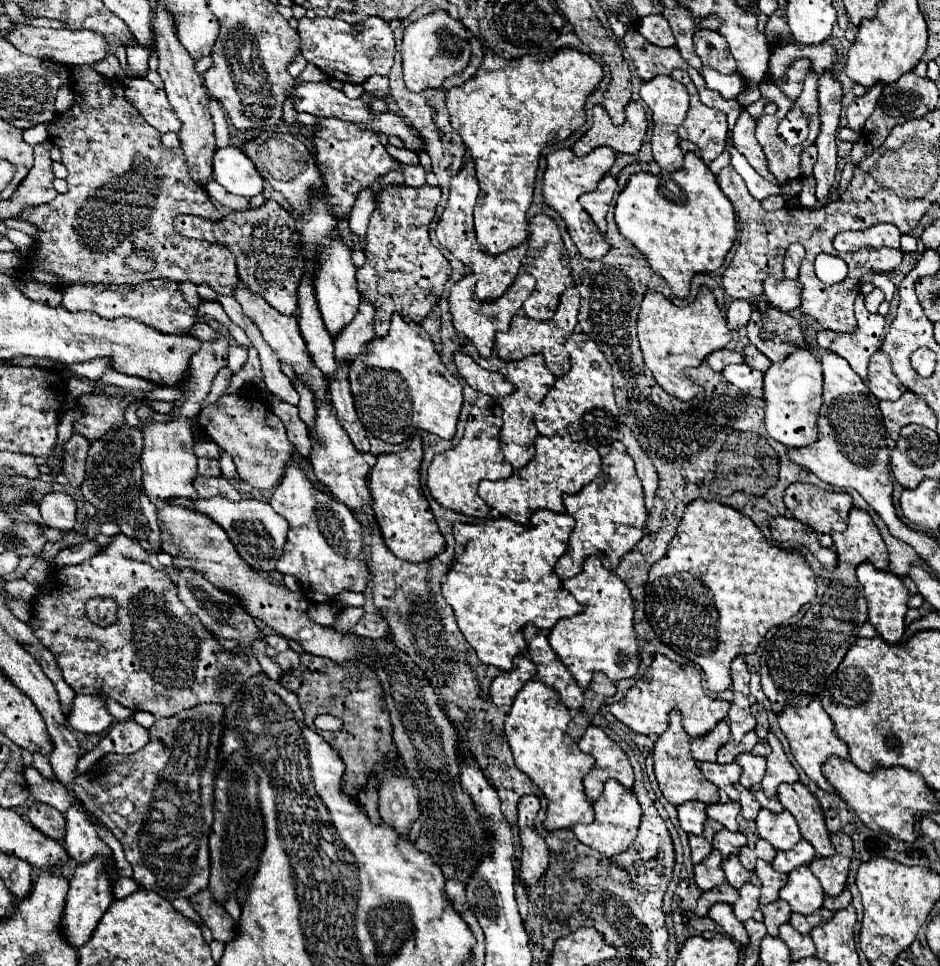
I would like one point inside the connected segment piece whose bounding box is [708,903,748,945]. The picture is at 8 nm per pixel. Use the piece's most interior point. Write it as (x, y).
(721, 913)

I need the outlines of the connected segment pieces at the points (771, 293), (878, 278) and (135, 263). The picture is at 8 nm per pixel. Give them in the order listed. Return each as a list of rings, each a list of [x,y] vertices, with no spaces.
[[[768,277],[766,285],[764,285],[764,295],[774,307],[782,309],[784,313],[790,313],[796,307],[800,307],[802,283],[800,281],[792,281],[792,279],[774,281],[774,277]]]
[[[870,273],[870,275],[864,275],[862,281],[870,281],[870,283],[874,283],[876,287],[880,287],[880,289],[886,293],[886,301],[892,301],[896,287],[894,287],[894,283],[890,281],[888,275],[884,275],[884,273]]]
[[[136,251],[130,255],[130,259],[126,259],[126,265],[134,271],[152,271],[154,261],[146,255],[146,251]]]

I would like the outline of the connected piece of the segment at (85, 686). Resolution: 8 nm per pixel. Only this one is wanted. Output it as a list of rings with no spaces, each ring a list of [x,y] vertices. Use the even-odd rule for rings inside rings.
[[[116,535],[114,541],[104,547],[102,553],[98,553],[98,557],[78,565],[54,569],[38,587],[28,625],[40,643],[54,653],[64,681],[76,693],[104,695],[130,711],[148,711],[156,719],[172,717],[174,713],[198,703],[224,703],[228,707],[234,701],[234,691],[242,687],[246,679],[262,671],[254,657],[238,657],[224,651],[216,637],[206,631],[200,619],[190,613],[186,605],[182,605],[170,575],[152,569],[148,563],[148,553],[138,545],[138,541],[130,541],[122,535]],[[92,597],[112,597],[120,605],[118,623],[104,629],[94,625],[84,611],[86,601]],[[222,673],[234,673],[236,681],[228,687],[220,687],[218,677]]]

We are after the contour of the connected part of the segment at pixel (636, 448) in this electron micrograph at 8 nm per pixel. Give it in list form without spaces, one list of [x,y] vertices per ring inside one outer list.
[[[626,445],[626,451],[630,453],[630,457],[634,457],[636,461],[636,471],[638,471],[638,477],[644,485],[644,495],[646,495],[646,509],[650,511],[652,509],[652,503],[654,503],[654,493],[658,489],[658,475],[656,475],[656,469],[650,461],[650,457],[642,451],[640,445]]]

